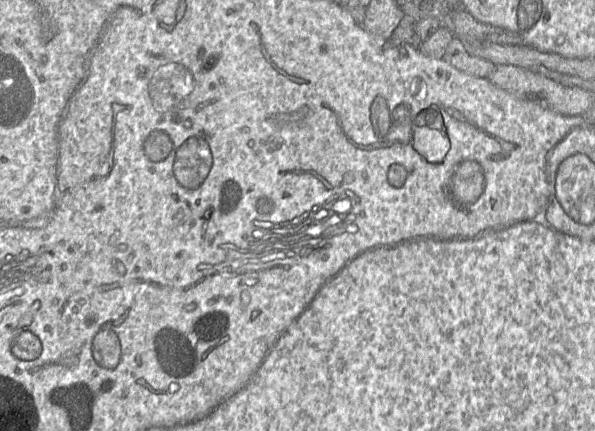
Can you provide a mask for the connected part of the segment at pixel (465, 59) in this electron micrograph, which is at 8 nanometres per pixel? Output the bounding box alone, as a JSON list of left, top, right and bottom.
[442,37,496,77]

